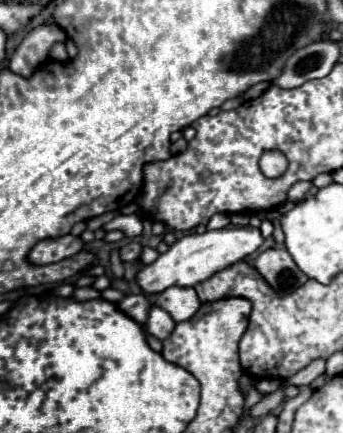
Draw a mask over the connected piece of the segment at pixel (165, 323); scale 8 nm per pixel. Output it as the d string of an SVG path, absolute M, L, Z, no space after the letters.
M153 307L151 311L149 311L149 319L147 319L147 331L153 335L153 337L157 337L157 339L167 339L169 335L171 335L171 331L173 331L173 327L175 327L175 321L173 321L173 317L167 313L167 311L163 311L161 307Z

